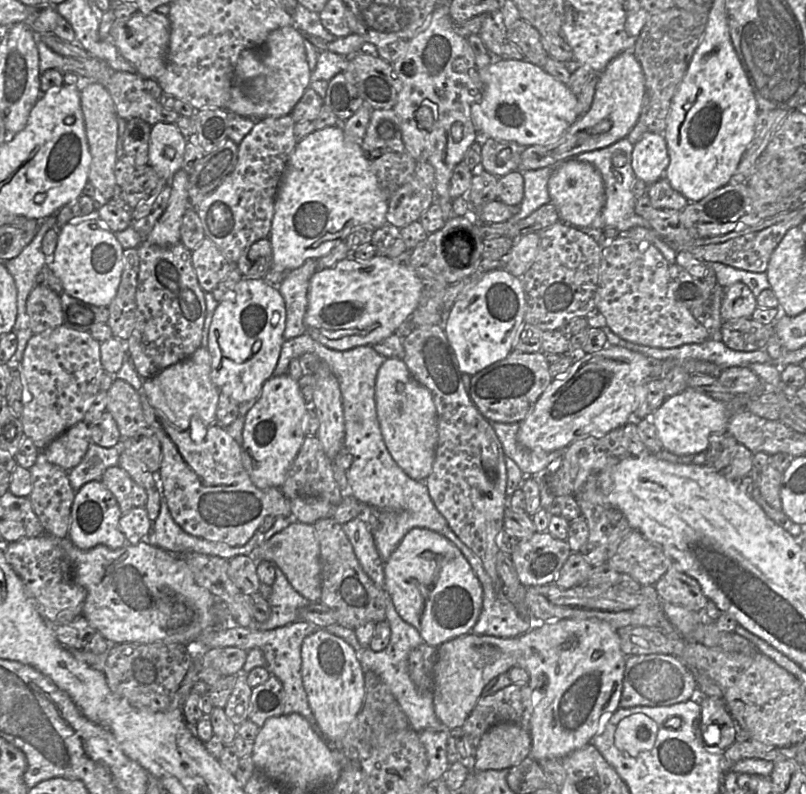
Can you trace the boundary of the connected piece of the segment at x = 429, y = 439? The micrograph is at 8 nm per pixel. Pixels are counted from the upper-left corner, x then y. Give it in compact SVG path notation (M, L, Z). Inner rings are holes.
M386 358L377 374L375 401L381 433L392 458L410 478L425 482L438 443L437 410L431 392L412 376L402 359Z

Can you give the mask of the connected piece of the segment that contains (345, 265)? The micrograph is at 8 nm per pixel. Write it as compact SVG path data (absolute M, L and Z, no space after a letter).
M378 255L367 260L348 257L311 277L306 334L337 351L372 346L399 331L417 308L422 288L422 279L407 263Z

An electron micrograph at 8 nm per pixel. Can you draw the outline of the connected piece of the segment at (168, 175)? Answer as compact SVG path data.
M156 123L150 133L148 165L162 179L170 181L182 168L186 143L175 123Z

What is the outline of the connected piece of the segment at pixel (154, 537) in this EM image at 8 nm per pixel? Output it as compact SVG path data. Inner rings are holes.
M160 493L160 512L152 529L142 541L162 548L172 554L181 555L197 552L210 556L231 559L238 555L253 556L255 548L264 541L264 534L257 531L243 546L230 546L222 542L212 542L186 533L173 519L164 493Z

